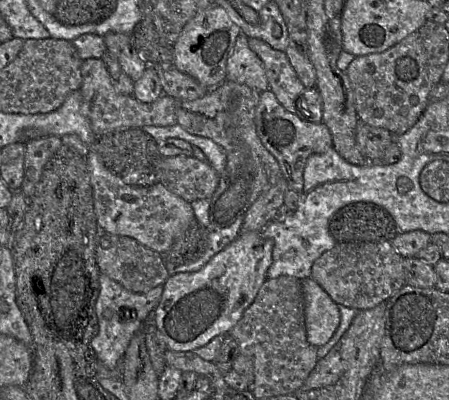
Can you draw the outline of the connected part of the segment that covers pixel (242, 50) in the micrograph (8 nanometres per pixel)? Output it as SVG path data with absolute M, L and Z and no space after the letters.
M240 33L226 63L226 79L245 84L258 92L269 89L261 60L249 48L248 37Z

